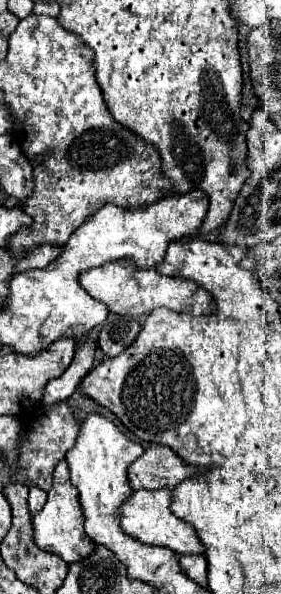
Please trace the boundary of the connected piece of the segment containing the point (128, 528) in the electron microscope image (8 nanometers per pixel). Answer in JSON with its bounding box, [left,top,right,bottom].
[120,488,204,554]

